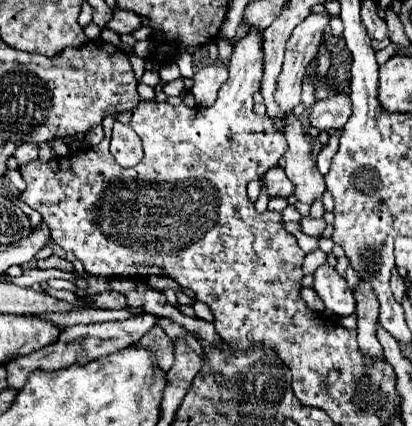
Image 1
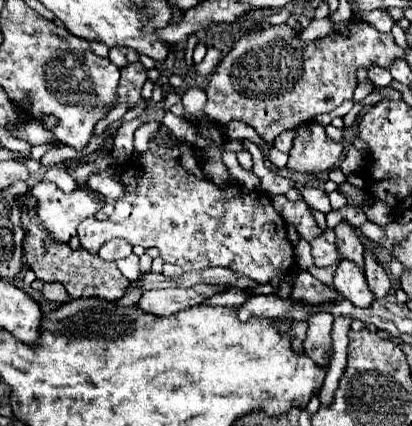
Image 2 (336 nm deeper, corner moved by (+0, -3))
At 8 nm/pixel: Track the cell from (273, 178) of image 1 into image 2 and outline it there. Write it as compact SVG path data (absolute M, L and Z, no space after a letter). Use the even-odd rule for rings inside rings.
M315 120L301 122L289 152L287 172L291 174L319 174L335 166L343 154L343 146L327 138L325 128Z

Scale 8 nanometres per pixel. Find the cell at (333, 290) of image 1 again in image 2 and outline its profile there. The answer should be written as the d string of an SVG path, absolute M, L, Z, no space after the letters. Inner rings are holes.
M341 260L335 270L335 276L333 276L333 286L341 298L347 298L361 308L371 306L373 296L371 296L371 290L367 288L367 282L363 280L363 272L359 270L357 264Z

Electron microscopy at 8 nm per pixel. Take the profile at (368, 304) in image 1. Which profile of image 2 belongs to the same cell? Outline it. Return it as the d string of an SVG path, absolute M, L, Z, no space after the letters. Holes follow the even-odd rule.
M341 222L341 224L335 226L335 234L337 234L335 246L339 248L341 258L355 262L363 270L365 268L365 262L363 262L363 244L357 238L355 228L349 222Z

